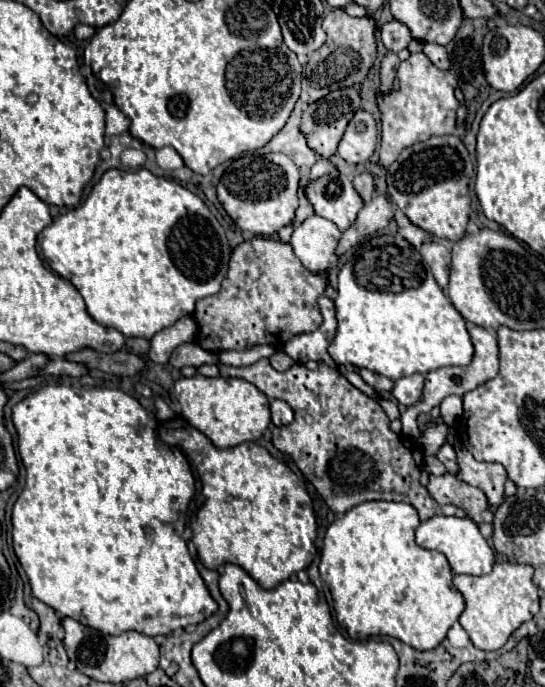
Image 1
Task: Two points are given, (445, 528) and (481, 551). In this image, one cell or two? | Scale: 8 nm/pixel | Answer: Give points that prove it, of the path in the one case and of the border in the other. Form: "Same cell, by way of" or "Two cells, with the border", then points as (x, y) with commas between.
Same cell, by way of (463, 543)

